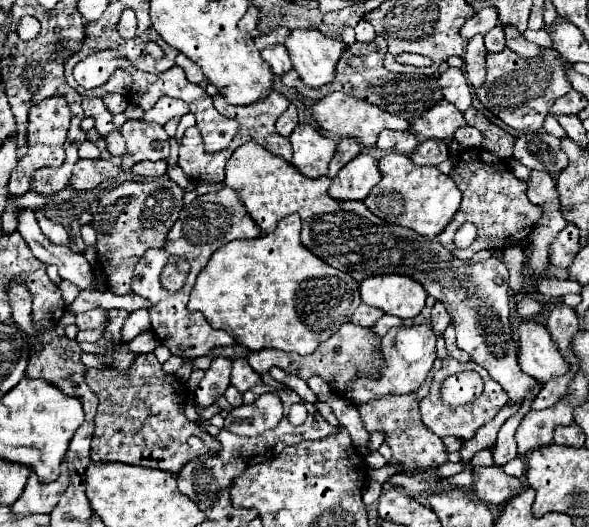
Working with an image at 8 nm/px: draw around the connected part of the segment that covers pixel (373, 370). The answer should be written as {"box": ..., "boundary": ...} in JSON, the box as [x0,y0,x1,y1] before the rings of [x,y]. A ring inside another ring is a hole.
{"box":[247,322,385,396],"boundary":[[[347,322],[329,340],[321,342],[319,348],[309,356],[297,356],[297,354],[289,354],[289,352],[281,352],[281,350],[261,350],[261,352],[249,352],[247,360],[249,360],[251,368],[259,374],[267,374],[267,370],[273,366],[285,370],[287,374],[295,374],[303,380],[317,374],[331,386],[333,392],[345,396],[345,394],[349,394],[347,386],[353,378],[377,376],[381,372],[381,366],[385,366],[383,364],[385,358],[381,358],[379,346],[381,346],[381,336],[375,334],[371,328],[353,326],[351,322]]]}

